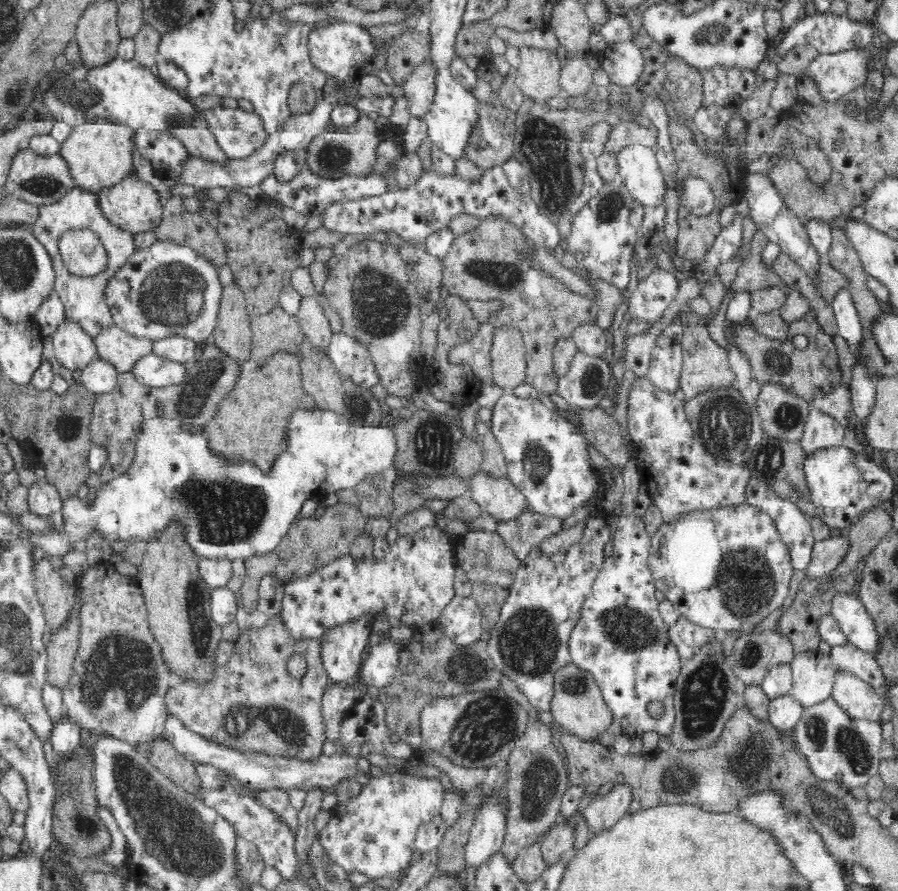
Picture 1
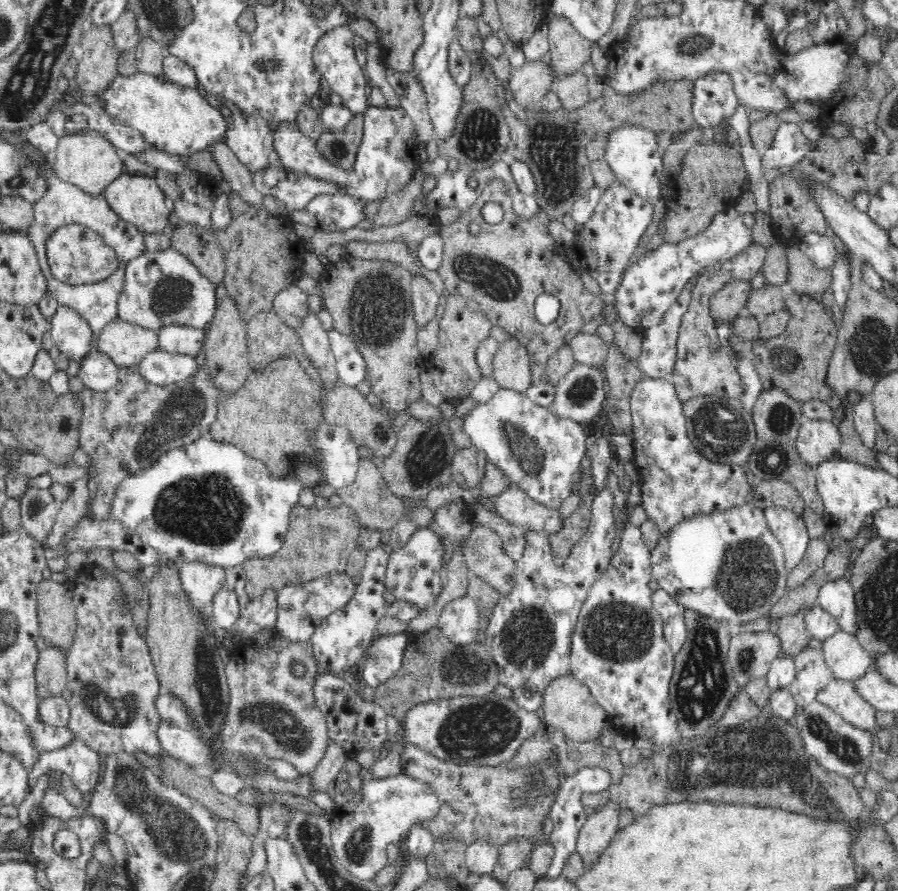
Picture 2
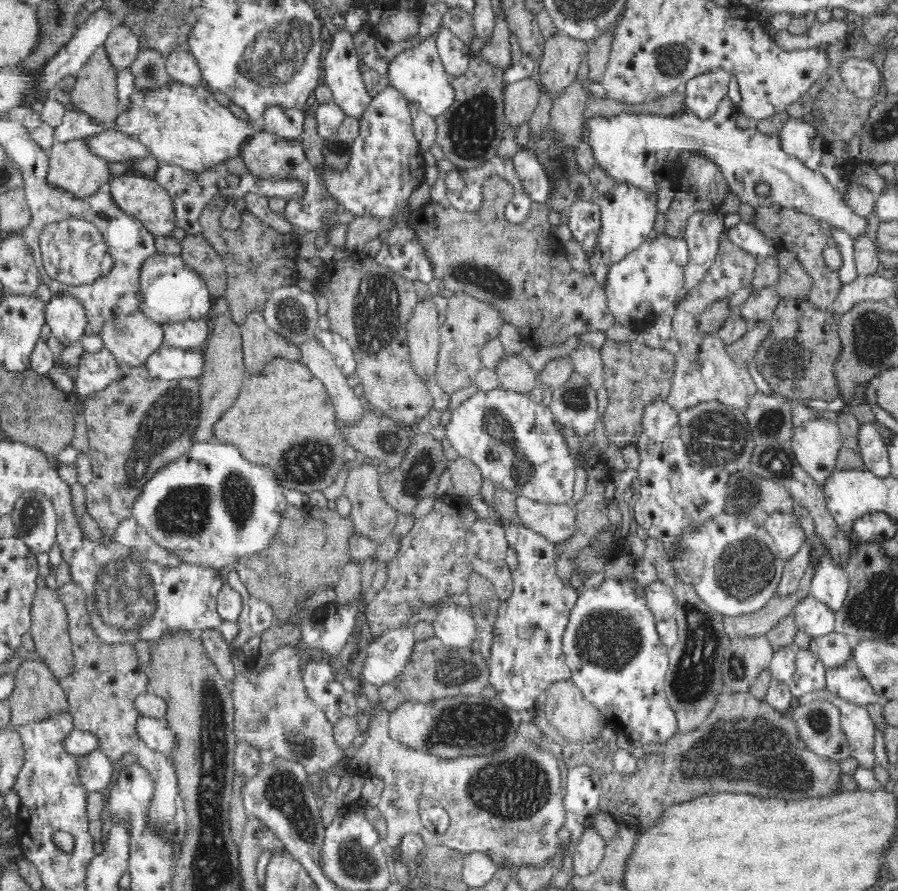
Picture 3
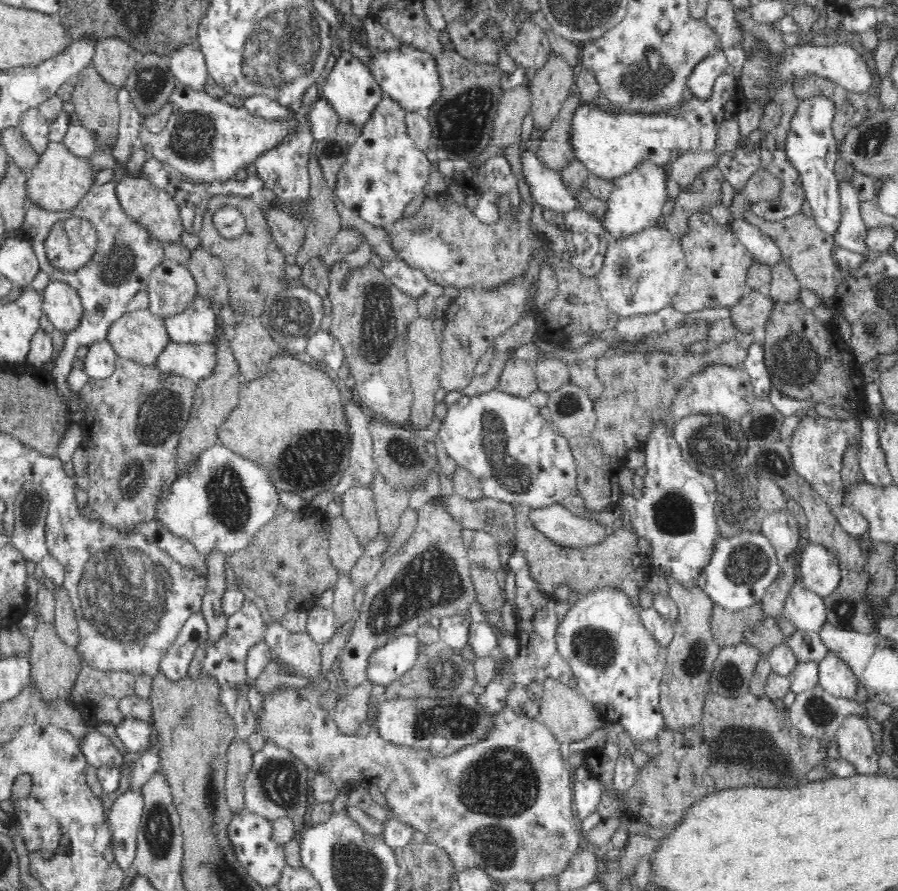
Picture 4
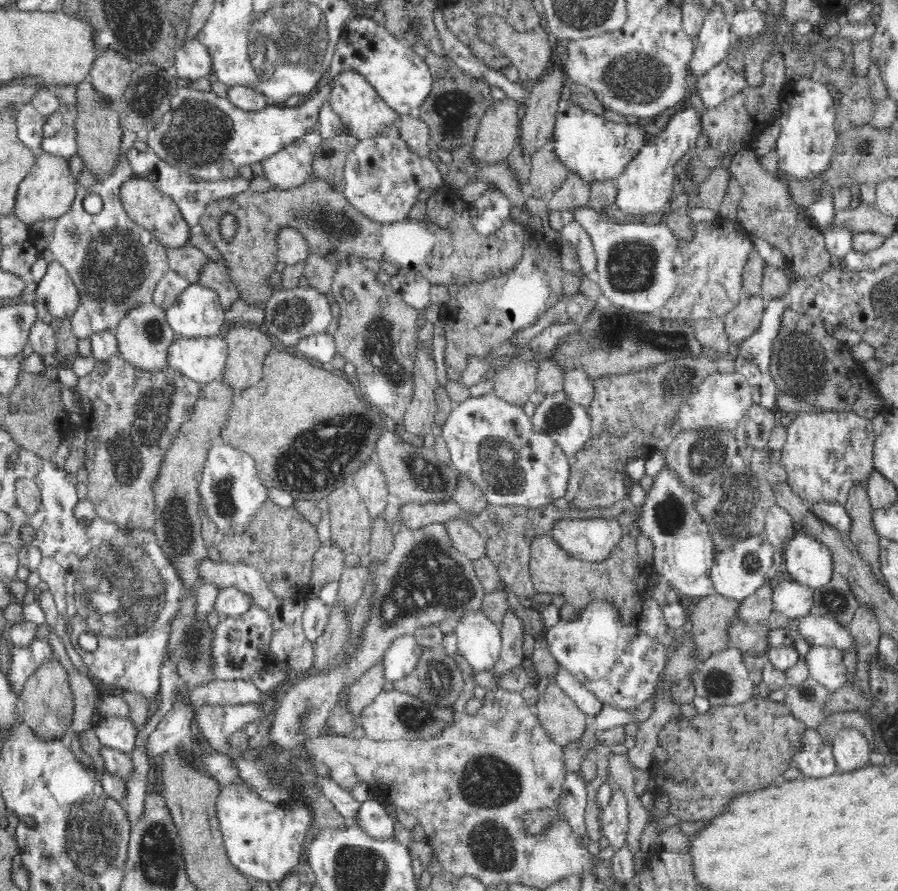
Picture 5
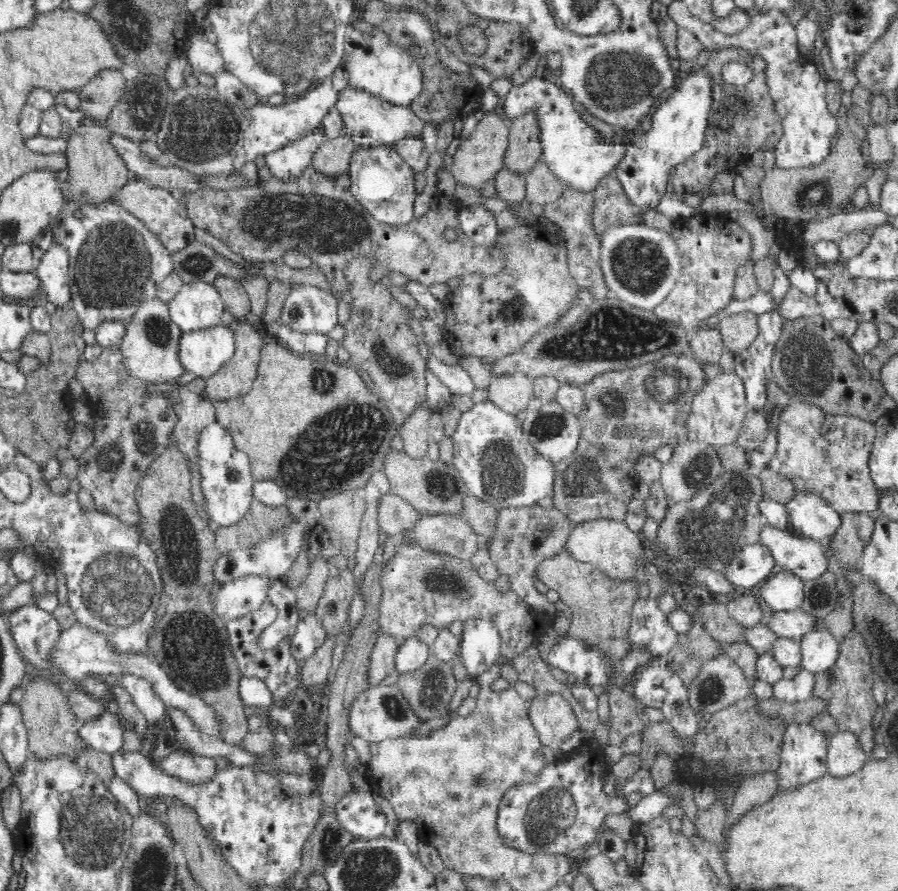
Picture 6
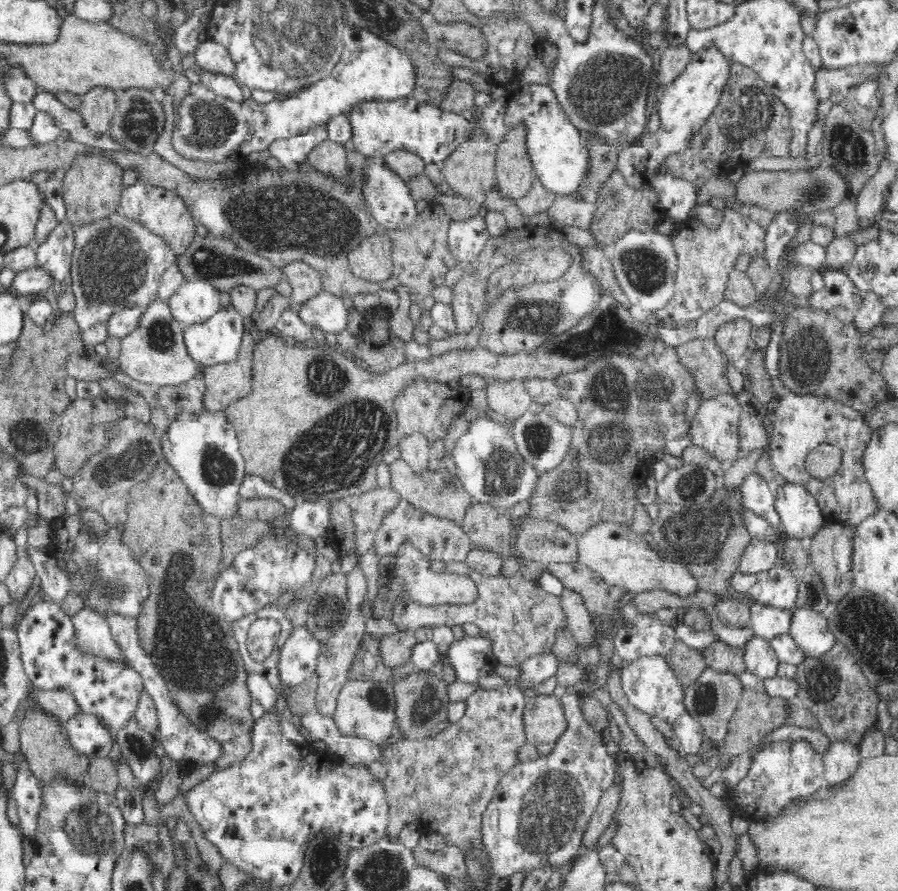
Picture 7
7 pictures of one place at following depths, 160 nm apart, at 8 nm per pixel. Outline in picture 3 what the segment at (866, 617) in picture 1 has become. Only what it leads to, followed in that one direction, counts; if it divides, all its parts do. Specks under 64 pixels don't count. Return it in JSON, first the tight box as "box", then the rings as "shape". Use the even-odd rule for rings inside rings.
{"box":[809,555,850,611],"shape":[[[828,555],[818,556],[818,562],[809,574],[812,579],[810,593],[813,598],[828,605],[833,611],[844,603],[850,581],[842,566],[838,567]]]}

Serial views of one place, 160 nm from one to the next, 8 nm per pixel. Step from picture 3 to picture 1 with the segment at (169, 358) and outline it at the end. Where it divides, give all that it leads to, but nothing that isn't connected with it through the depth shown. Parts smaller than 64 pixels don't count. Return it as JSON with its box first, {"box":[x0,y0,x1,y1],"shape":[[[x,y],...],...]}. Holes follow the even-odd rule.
{"box":[132,353,188,387],"shape":[[[154,353],[145,354],[134,364],[132,373],[146,386],[165,387],[184,382],[188,364]]]}

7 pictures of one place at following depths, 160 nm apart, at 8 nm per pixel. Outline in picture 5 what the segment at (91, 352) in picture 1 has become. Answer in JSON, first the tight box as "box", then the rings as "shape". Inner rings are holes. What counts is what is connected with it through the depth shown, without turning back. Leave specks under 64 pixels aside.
{"box":[34,261,79,320],"shape":[[[58,261],[47,263],[34,297],[36,304],[44,306],[52,316],[61,320],[71,318],[79,303],[77,288]]]}

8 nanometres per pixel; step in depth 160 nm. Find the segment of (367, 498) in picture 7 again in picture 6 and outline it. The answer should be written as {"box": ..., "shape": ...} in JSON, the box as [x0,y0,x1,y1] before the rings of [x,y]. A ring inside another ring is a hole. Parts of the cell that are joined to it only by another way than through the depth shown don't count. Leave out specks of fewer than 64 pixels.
{"box":[376,491,421,535],"shape":[[[393,491],[385,492],[378,498],[376,504],[376,523],[381,533],[399,535],[408,530],[421,513]]]}

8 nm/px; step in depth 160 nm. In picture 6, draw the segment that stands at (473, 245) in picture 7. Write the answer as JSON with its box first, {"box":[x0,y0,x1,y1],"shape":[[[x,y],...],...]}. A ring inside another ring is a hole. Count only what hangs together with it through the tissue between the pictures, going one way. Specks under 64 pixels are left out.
{"box":[459,204,500,247],"shape":[[[470,204],[459,210],[461,233],[474,245],[488,247],[493,244],[500,225],[498,217],[486,209],[484,205]]]}

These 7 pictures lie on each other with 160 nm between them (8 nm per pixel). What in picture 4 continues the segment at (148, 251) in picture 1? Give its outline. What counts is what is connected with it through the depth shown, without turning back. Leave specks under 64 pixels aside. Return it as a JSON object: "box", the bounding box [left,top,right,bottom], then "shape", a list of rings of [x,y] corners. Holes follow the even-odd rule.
{"box":[149,259,196,318],"shape":[[[166,259],[150,275],[149,308],[162,318],[183,311],[196,293],[196,283],[191,272],[175,261]]]}

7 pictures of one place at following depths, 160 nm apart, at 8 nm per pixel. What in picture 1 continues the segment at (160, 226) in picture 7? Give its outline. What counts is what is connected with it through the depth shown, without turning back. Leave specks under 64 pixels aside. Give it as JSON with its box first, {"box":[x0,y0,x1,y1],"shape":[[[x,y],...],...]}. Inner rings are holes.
{"box":[98,174,164,233],"shape":[[[132,174],[118,182],[115,186],[103,189],[98,193],[98,201],[102,211],[110,222],[131,233],[146,232],[160,226],[164,200],[158,195],[152,184],[145,182]]]}

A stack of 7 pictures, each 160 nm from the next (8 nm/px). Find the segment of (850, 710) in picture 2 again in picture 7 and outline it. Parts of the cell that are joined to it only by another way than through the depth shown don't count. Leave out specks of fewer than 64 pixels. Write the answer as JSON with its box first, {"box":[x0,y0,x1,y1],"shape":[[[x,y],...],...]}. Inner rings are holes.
{"box":[822,741,861,787],"shape":[[[832,741],[822,757],[823,771],[828,787],[846,782],[858,768],[861,757],[859,746],[850,742]]]}

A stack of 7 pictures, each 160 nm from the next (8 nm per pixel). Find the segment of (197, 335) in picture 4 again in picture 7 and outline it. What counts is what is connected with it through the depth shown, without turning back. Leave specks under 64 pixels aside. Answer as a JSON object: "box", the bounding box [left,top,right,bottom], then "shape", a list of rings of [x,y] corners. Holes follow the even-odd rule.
{"box":[167,279,222,326],"shape":[[[188,279],[167,302],[174,318],[183,326],[206,322],[222,309],[221,290],[204,279]]]}

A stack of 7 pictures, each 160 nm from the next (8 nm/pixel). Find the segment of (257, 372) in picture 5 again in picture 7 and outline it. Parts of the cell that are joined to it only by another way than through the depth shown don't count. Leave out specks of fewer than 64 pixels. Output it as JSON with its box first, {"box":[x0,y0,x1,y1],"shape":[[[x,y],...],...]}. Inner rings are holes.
{"box":[202,332,253,413],"shape":[[[246,332],[240,352],[228,363],[206,366],[203,370],[205,392],[202,404],[211,413],[223,412],[236,400],[252,392],[253,334]]]}

